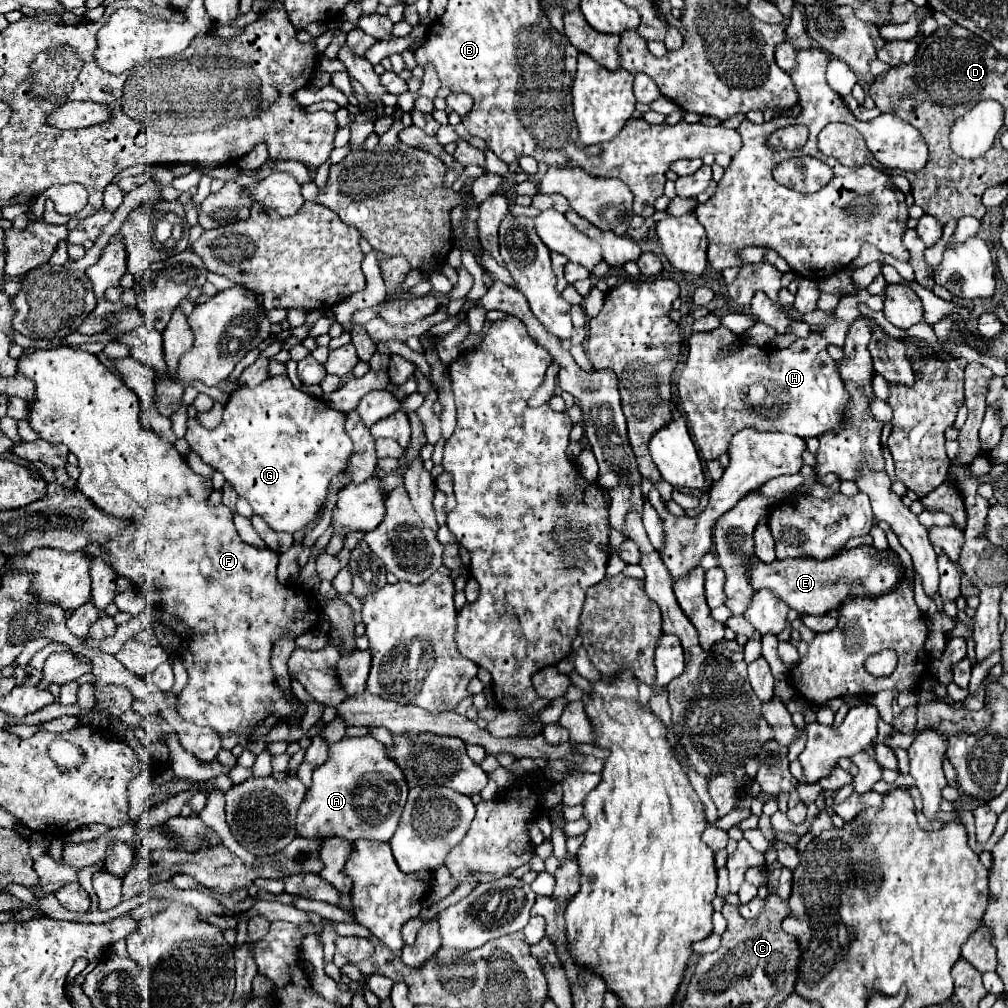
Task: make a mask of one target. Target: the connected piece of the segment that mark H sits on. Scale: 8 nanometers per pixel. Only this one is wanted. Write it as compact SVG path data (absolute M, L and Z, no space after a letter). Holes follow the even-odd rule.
M866 289L842 297L835 310L837 321L823 335L811 333L807 339L797 339L787 349L773 345L755 347L737 343L739 337L727 327L713 331L693 331L689 337L689 357L677 379L681 407L687 413L695 441L703 459L717 459L729 451L731 437L741 429L753 427L761 433L781 431L799 437L815 437L843 427L843 415L849 403L849 393L839 375L837 361L827 353L827 345L844 345L850 322L861 314L858 305L870 303L870 309L883 309L884 295L871 295ZM753 385L763 385L773 403L751 403L747 391Z

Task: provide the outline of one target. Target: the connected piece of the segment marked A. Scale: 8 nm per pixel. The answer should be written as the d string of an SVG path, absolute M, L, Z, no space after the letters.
M345 737L333 743L327 763L313 771L313 783L297 813L297 835L305 839L341 837L349 843L357 839L389 841L397 829L407 801L407 781L375 737Z

